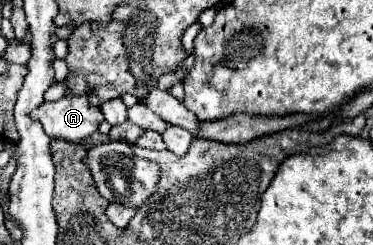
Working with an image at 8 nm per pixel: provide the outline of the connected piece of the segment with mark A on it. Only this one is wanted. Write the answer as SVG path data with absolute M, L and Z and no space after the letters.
M62 97L56 103L42 103L38 109L31 112L31 117L41 123L47 134L52 133L52 139L64 139L70 143L82 143L88 135L98 131L98 125L104 121L98 107L88 103L88 97Z

